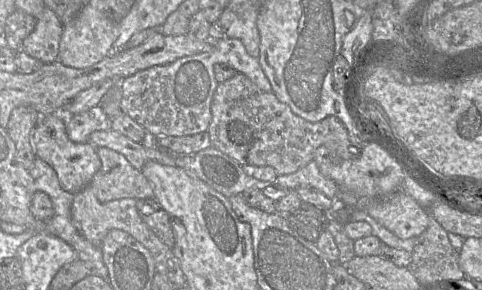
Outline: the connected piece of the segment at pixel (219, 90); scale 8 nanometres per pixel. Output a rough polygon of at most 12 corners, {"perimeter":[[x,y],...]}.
{"perimeter":[[242,73],[217,85],[211,146],[288,175],[321,145],[359,156],[336,116],[309,122]]}

